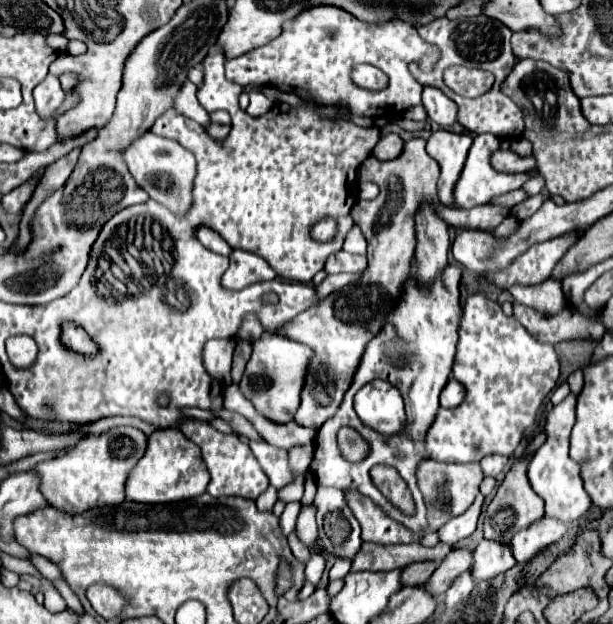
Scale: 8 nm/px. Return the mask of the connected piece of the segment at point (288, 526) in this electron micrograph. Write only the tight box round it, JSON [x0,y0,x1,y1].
[280,501,300,535]

